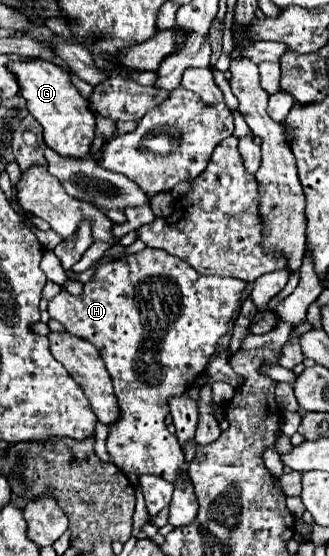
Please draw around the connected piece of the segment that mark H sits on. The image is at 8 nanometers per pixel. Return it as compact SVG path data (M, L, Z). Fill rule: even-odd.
M142 249L134 255L112 259L100 265L90 281L84 283L82 295L70 295L64 289L50 299L50 317L60 321L68 333L90 341L100 357L104 357L106 369L114 383L114 393L120 405L120 419L114 427L110 427L110 435L106 441L108 453L124 473L136 471L136 475L152 473L166 477L166 481L174 483L178 469L184 465L182 447L166 429L166 415L170 395L182 395L188 391L196 379L204 373L212 353L214 343L226 333L228 321L234 311L238 311L238 295L246 283L232 277L204 277L194 271L186 261L162 251L162 249Z

